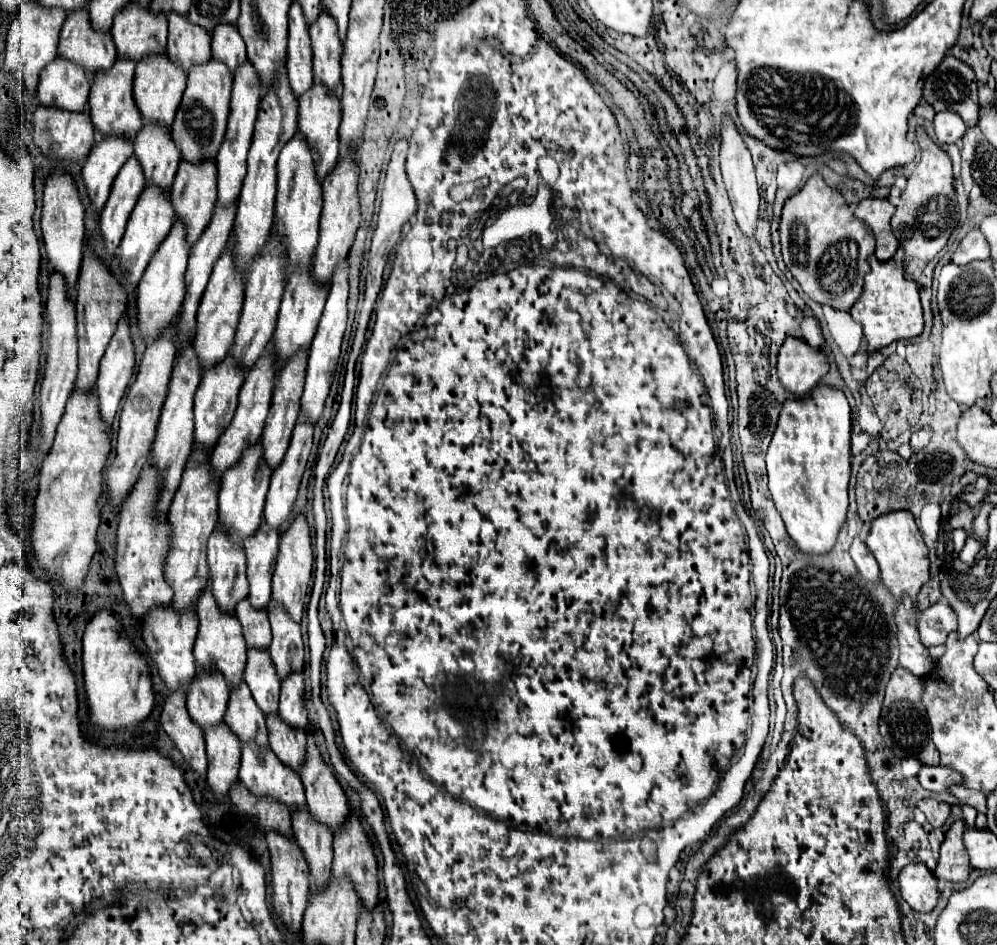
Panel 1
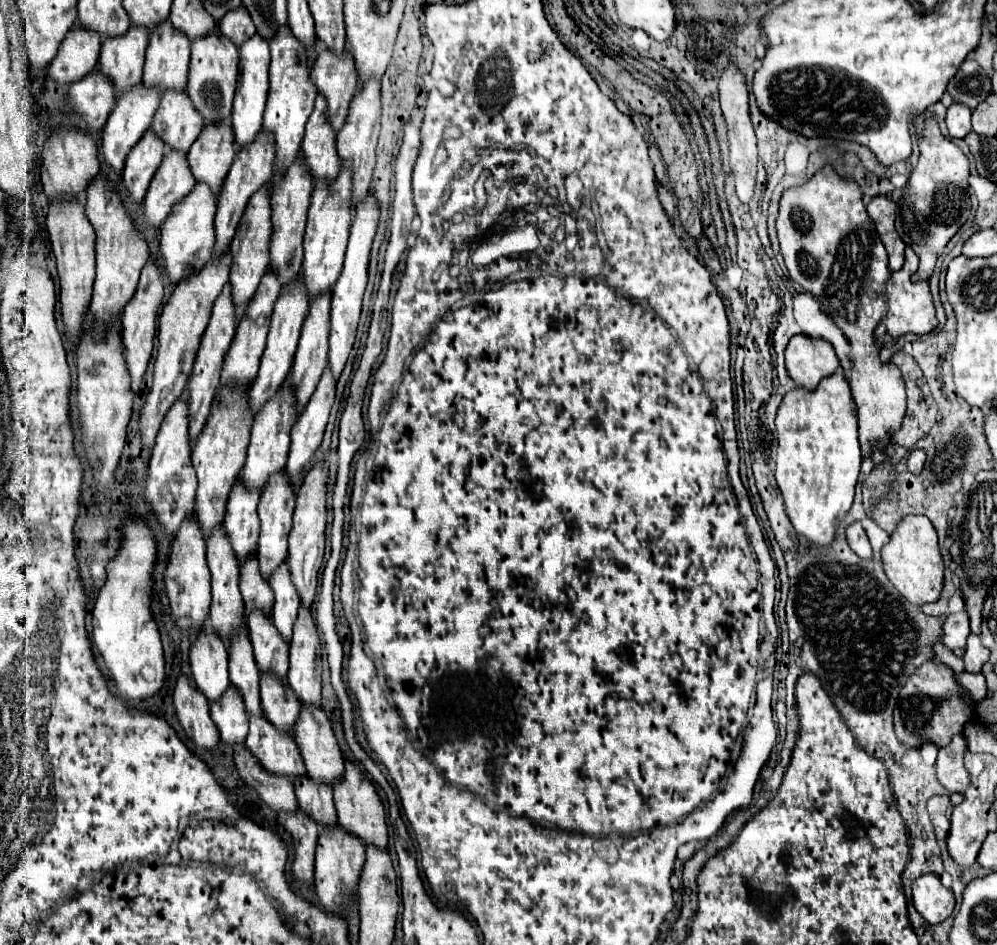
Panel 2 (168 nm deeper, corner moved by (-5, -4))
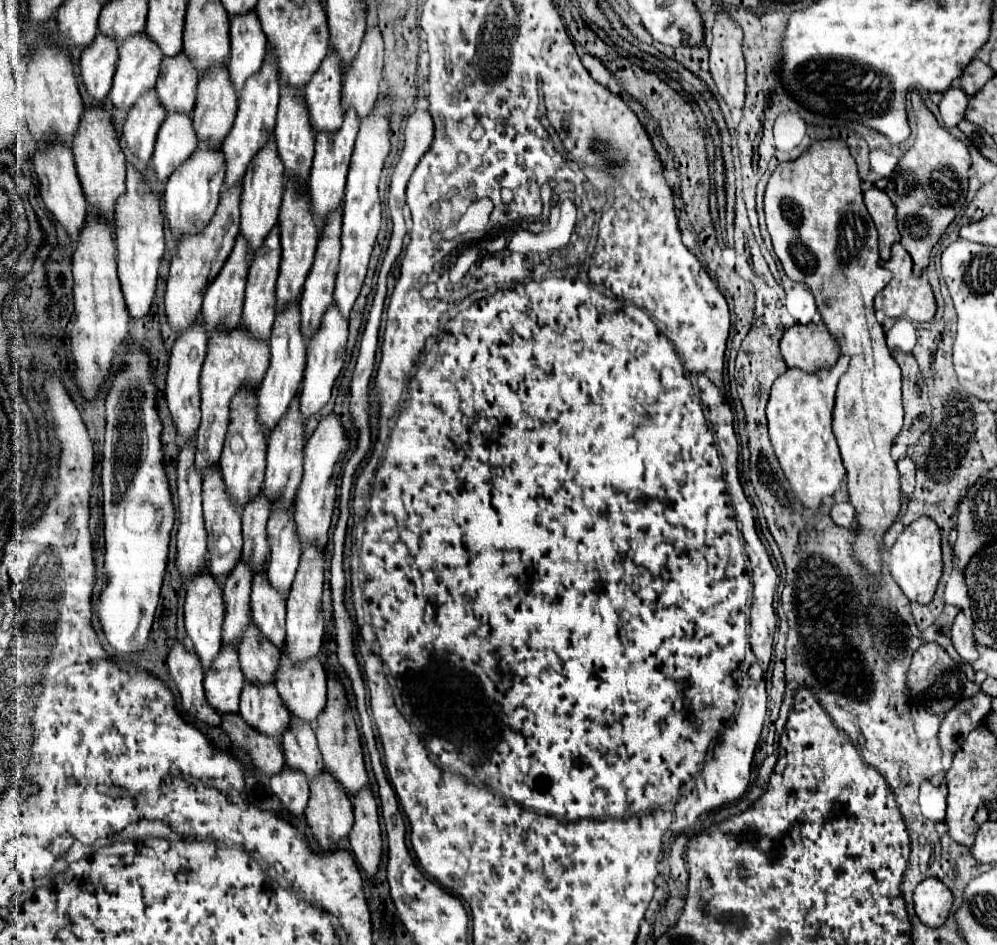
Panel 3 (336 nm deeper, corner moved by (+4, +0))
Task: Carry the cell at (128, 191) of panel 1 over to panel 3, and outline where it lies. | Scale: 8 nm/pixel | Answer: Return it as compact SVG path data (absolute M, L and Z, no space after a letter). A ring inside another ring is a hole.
M155 90L139 98L135 106L127 112L127 122L123 128L123 142L127 150L145 166L153 154L155 138L165 120L163 108L155 102Z

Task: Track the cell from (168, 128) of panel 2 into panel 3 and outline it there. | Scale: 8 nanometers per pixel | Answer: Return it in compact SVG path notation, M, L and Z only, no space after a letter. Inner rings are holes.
M183 52L175 58L165 58L161 62L161 74L157 78L155 92L159 96L165 112L191 114L197 102L197 74L187 66Z

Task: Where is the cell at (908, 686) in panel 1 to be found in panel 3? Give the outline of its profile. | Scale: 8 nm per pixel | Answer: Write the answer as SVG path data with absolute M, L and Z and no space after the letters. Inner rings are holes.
M935 642L923 644L915 650L913 662L907 672L907 704L913 708L925 708L935 716L945 716L957 702L973 698L981 688L973 684L965 672L949 658L949 654Z

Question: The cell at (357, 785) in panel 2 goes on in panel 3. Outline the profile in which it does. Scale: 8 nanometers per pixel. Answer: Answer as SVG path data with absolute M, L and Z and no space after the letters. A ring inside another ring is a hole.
M333 678L327 680L327 706L323 710L323 718L319 720L319 730L315 730L315 734L317 734L317 742L319 742L319 750L321 750L321 756L323 756L325 770L327 770L327 774L331 774L339 782L339 786L345 790L345 794L357 796L363 788L367 788L369 776L367 776L365 762L363 762L359 732L357 732L355 720L353 720L353 716L347 708L345 690Z

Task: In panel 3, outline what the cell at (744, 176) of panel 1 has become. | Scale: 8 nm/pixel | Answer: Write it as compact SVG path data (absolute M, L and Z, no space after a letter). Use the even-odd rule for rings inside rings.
M719 14L713 28L711 28L711 40L709 40L709 68L711 76L715 80L715 86L719 94L723 96L725 104L731 110L741 110L743 108L743 98L745 98L745 60L741 52L741 28L737 22L733 22L727 14Z

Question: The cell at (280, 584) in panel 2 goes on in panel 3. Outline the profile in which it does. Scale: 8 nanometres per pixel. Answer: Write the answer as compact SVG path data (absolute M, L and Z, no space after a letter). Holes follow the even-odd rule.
M287 510L287 514L279 514L279 518L269 518L267 540L271 548L267 578L271 586L283 598L287 598L301 558L299 542L295 542L295 524L291 522L291 510Z

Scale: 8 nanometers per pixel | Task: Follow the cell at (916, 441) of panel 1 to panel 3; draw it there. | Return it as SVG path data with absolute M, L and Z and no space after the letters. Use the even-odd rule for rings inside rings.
M901 458L897 460L897 470L901 476L901 490L903 494L911 494L915 488L915 464L911 458Z

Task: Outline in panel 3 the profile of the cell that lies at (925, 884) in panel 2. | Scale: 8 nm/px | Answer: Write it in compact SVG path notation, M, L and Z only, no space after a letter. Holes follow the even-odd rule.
M927 878L913 890L913 904L919 920L927 926L941 926L951 910L953 894L937 878Z

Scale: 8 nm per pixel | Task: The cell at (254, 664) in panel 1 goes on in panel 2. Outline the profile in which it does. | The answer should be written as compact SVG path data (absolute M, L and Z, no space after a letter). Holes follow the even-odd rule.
M248 614L248 630L258 668L284 680L288 672L288 642L280 638L276 626L264 614Z

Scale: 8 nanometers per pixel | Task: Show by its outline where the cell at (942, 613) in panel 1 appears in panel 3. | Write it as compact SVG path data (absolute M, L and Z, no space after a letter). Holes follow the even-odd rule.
M963 612L957 614L953 628L951 628L951 640L955 650L959 652L959 656L965 662L973 662L977 660L977 652L975 652L975 638L973 638L973 620L965 618Z

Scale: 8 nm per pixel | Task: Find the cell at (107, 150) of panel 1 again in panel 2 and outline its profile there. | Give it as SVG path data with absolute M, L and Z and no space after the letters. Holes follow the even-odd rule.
M140 82L140 86L136 86L136 90L132 90L132 94L124 94L124 98L120 98L120 102L112 110L108 122L102 130L102 152L104 152L106 166L112 166L116 172L122 170L122 164L124 164L128 152L142 138L142 134L150 128L152 118L158 110L158 104L160 104L160 94L156 94L156 90L144 90L144 82Z

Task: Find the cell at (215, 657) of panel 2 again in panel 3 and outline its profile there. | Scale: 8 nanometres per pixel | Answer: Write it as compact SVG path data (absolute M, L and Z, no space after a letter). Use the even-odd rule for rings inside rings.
M199 574L195 582L187 588L185 598L185 632L193 642L193 650L199 656L199 662L203 670L207 670L213 660L219 654L219 626L223 622L223 598L221 598L221 586L215 586L215 580L209 574Z

